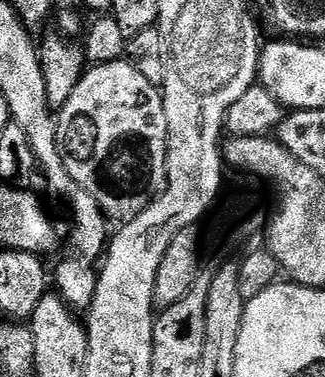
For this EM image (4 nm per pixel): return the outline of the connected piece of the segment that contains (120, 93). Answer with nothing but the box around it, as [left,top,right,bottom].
[56,61,168,225]

